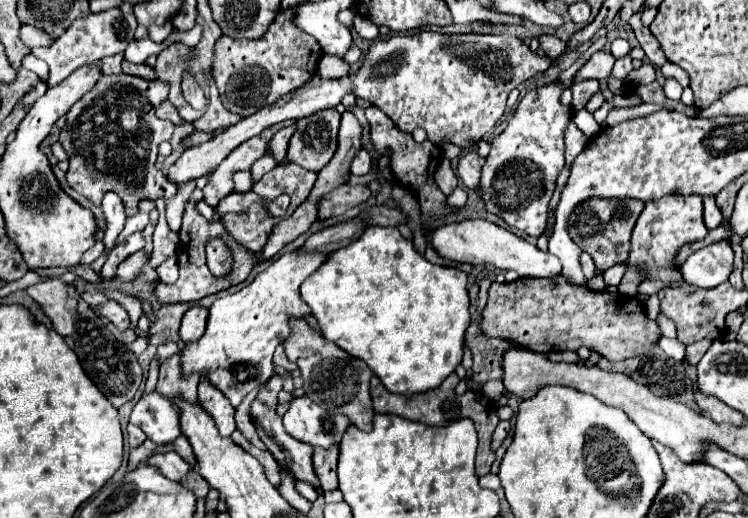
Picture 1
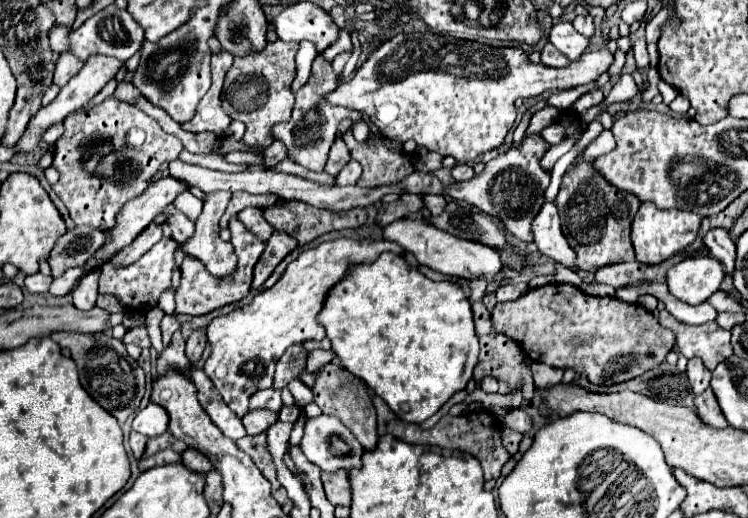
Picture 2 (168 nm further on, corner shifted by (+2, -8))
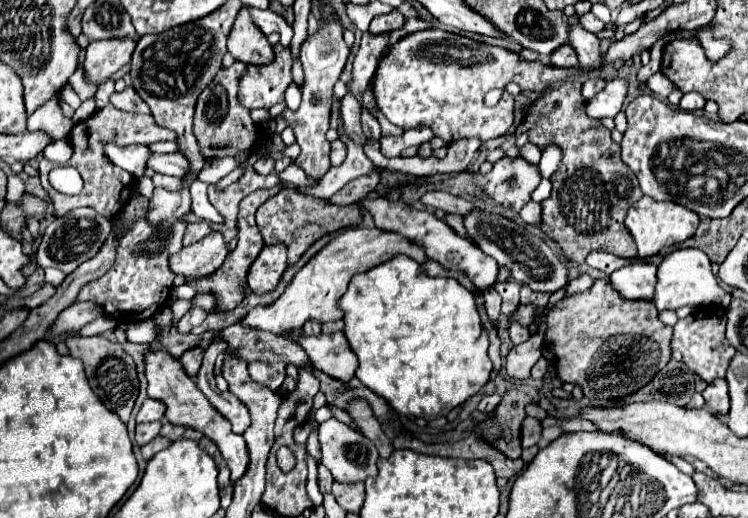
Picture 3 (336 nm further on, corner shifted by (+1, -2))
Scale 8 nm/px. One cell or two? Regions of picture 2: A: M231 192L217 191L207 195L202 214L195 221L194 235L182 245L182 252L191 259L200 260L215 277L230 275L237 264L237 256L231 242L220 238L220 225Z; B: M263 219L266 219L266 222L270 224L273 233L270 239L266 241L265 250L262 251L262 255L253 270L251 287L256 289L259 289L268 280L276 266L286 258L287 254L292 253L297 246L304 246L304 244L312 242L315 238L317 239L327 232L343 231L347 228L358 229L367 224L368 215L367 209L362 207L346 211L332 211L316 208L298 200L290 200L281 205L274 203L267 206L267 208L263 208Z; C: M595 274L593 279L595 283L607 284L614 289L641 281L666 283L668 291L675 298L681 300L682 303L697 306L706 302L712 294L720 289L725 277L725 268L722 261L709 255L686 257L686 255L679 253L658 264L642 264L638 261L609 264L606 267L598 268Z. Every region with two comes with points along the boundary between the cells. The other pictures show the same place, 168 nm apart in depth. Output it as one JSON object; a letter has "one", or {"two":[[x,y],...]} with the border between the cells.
{"A":"one","B":{"two":[[273,231],[282,231],[290,235],[295,239],[297,245]]},"C":{"two":[[687,257],[675,263],[666,272],[665,282]]}}

